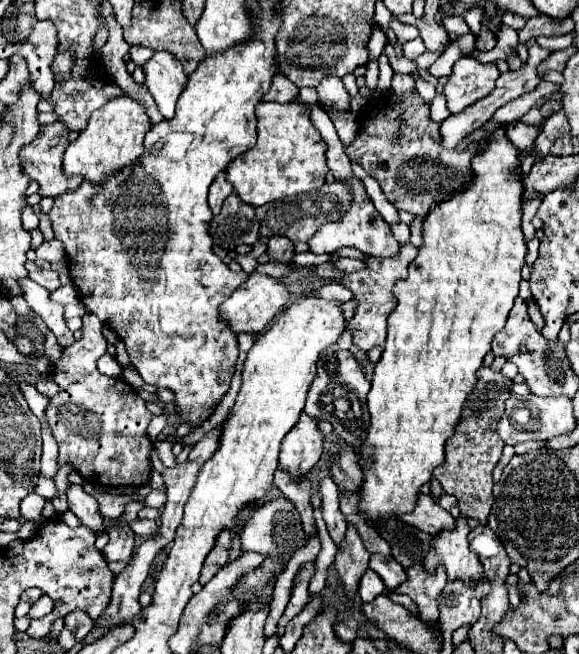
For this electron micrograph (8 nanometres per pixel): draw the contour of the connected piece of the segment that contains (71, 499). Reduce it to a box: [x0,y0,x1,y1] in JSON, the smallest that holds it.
[65,484,105,534]

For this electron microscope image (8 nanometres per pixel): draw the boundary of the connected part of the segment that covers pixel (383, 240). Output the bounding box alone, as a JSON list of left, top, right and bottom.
[307,104,401,256]

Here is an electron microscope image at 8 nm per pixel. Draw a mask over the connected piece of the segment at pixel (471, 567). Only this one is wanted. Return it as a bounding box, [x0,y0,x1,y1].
[425,516,483,588]

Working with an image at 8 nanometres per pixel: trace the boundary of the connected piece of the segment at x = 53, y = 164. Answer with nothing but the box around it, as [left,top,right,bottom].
[21,122,83,198]

